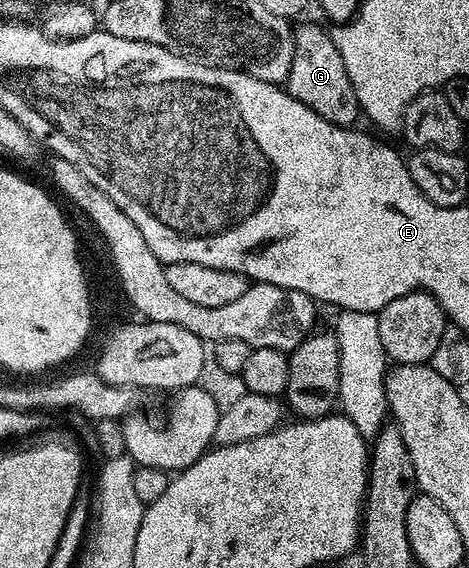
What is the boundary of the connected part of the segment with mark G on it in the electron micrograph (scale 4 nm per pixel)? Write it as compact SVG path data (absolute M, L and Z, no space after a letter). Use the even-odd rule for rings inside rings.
M303 23L294 28L294 33L293 65L285 90L301 101L301 105L309 105L313 113L325 117L325 121L338 127L351 127L354 119L361 115L359 102L353 93L353 81L349 81L349 73L345 73L345 61L341 61L341 53L337 45L333 45L330 30L315 23Z

